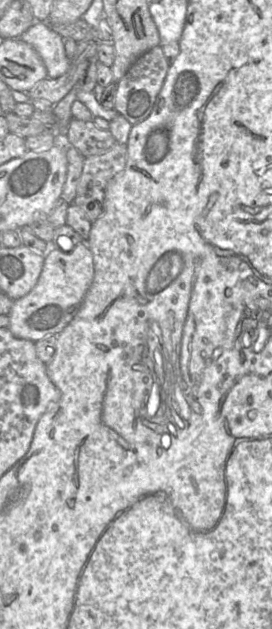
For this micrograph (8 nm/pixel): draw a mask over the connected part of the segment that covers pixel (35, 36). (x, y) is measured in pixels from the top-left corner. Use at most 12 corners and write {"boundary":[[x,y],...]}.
{"boundary":[[42,21],[20,38],[42,58],[48,78],[70,66],[64,38]]}

